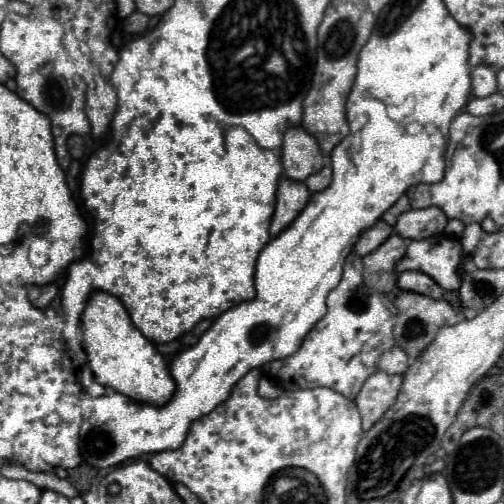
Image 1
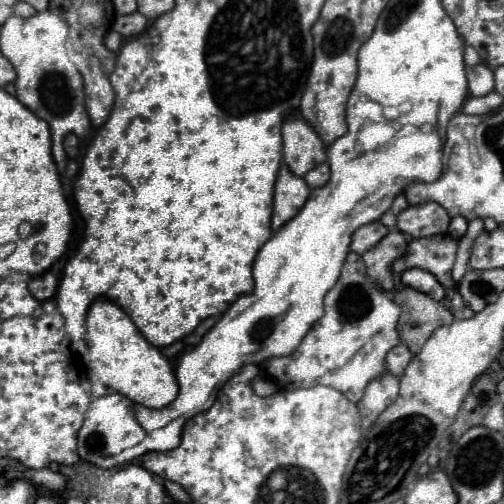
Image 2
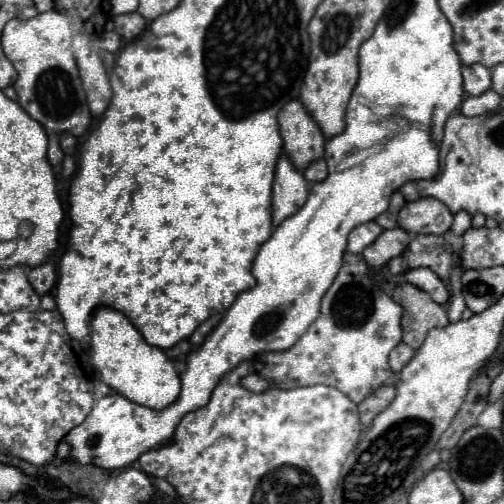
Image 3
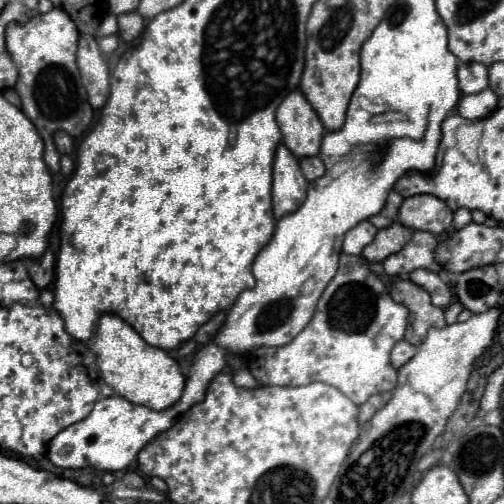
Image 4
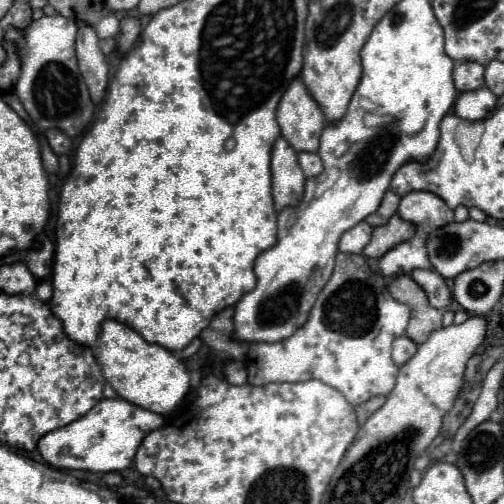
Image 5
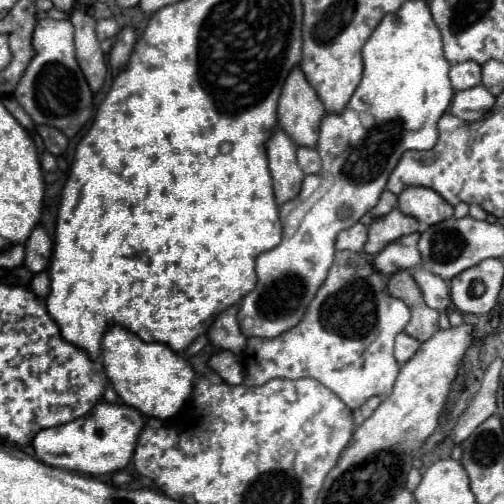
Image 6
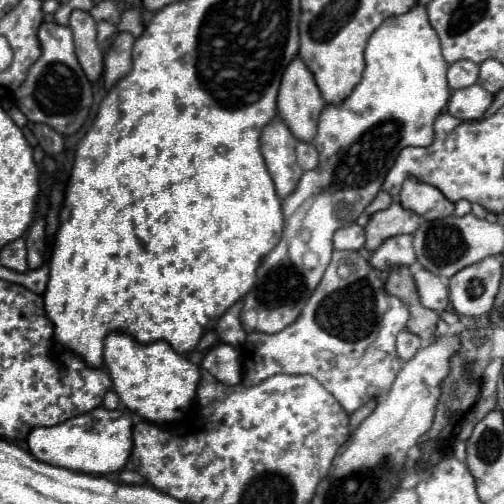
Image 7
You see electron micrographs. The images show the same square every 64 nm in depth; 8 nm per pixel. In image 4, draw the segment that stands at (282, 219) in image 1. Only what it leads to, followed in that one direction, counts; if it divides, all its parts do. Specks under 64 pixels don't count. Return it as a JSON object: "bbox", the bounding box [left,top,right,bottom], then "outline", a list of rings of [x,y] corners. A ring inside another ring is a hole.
{"bbox":[272,144,308,220],"outline":[[[280,144],[274,160],[274,184],[272,184],[272,206],[274,218],[280,220],[288,212],[296,212],[304,202],[308,180],[304,178],[298,160],[292,152]]]}

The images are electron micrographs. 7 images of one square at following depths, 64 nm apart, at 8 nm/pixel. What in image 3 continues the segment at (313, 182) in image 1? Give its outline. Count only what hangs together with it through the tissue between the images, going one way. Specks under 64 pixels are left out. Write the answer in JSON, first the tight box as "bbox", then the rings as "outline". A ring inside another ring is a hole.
{"bbox":[304,160,328,182],"outline":[[[318,160],[314,164],[310,164],[306,170],[304,170],[304,178],[308,182],[322,182],[324,178],[328,176],[328,166],[324,160]]]}

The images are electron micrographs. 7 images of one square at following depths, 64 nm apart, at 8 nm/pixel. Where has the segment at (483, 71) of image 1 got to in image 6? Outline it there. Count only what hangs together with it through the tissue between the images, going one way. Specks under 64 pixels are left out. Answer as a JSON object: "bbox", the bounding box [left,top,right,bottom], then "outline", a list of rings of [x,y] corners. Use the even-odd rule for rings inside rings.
{"bbox":[450,62,482,90],"outline":[[[476,62],[454,64],[450,68],[450,80],[452,80],[454,90],[466,90],[466,88],[474,88],[474,86],[482,84],[480,70],[482,70],[482,66]]]}

